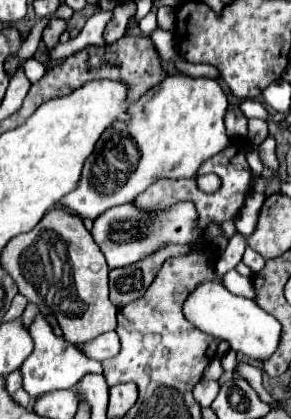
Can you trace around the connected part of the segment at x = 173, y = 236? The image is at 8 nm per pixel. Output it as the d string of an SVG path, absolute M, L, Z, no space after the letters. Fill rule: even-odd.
M127 203L127 205L111 207L111 209L107 209L107 213L101 213L93 221L91 235L93 235L95 243L99 245L99 249L103 251L109 269L115 269L115 267L133 265L139 259L155 253L157 249L161 249L169 243L185 245L185 243L197 241L201 233L197 233L195 221L197 221L197 211L195 211L193 203L173 205L167 213L157 213L155 217L135 209L133 203Z

